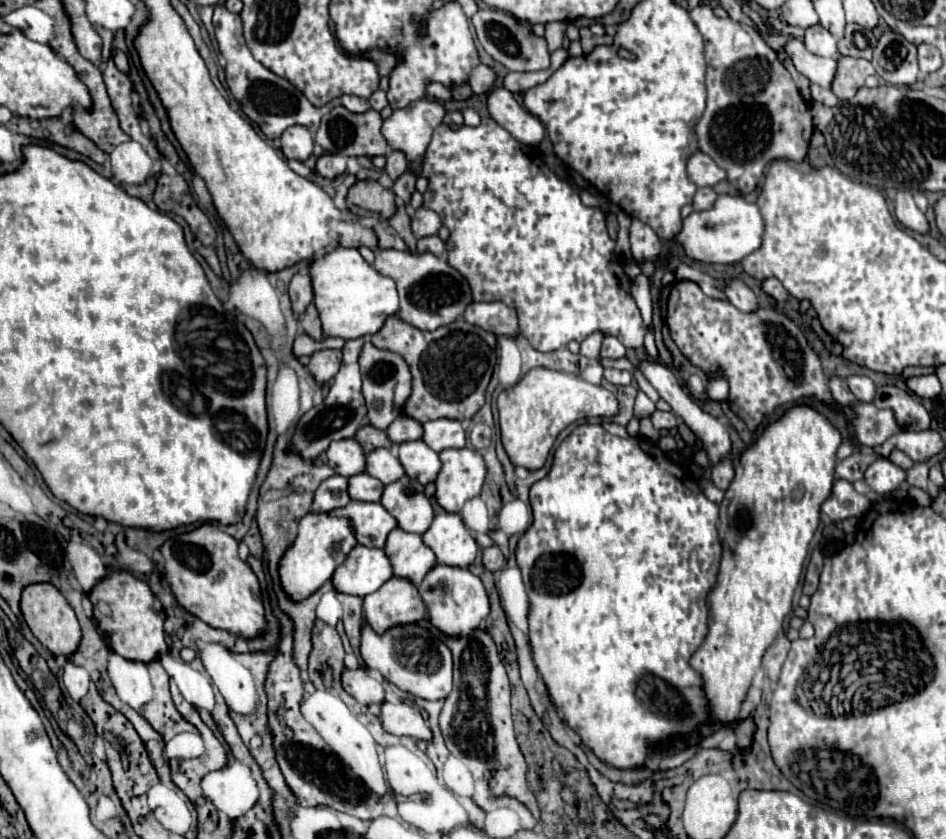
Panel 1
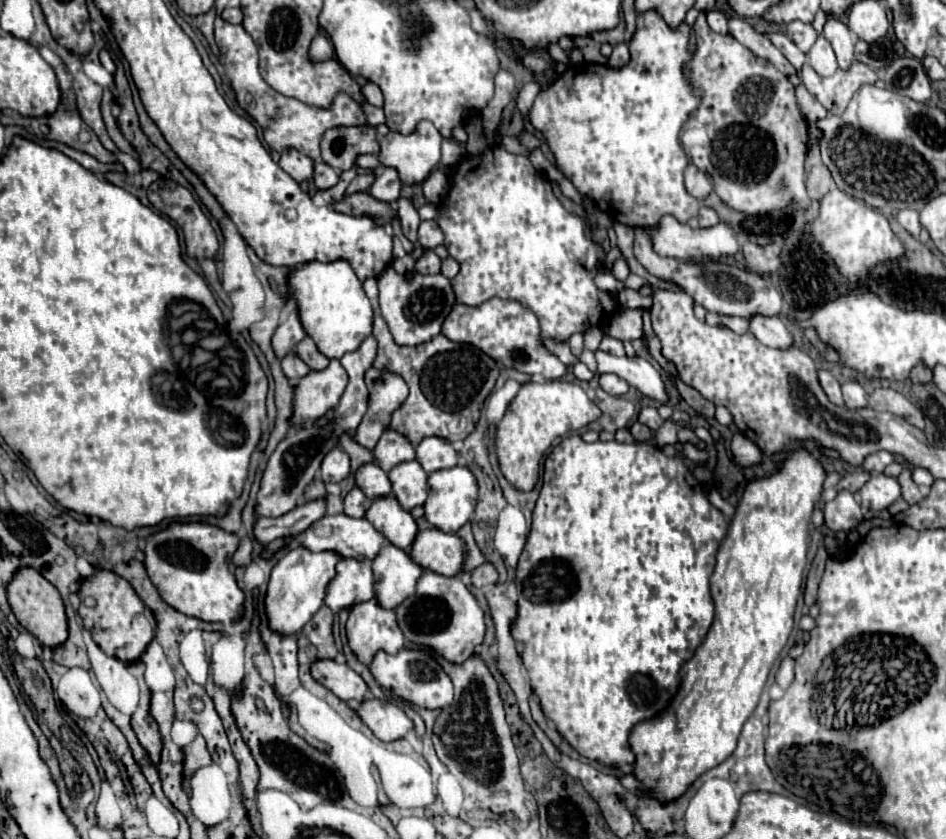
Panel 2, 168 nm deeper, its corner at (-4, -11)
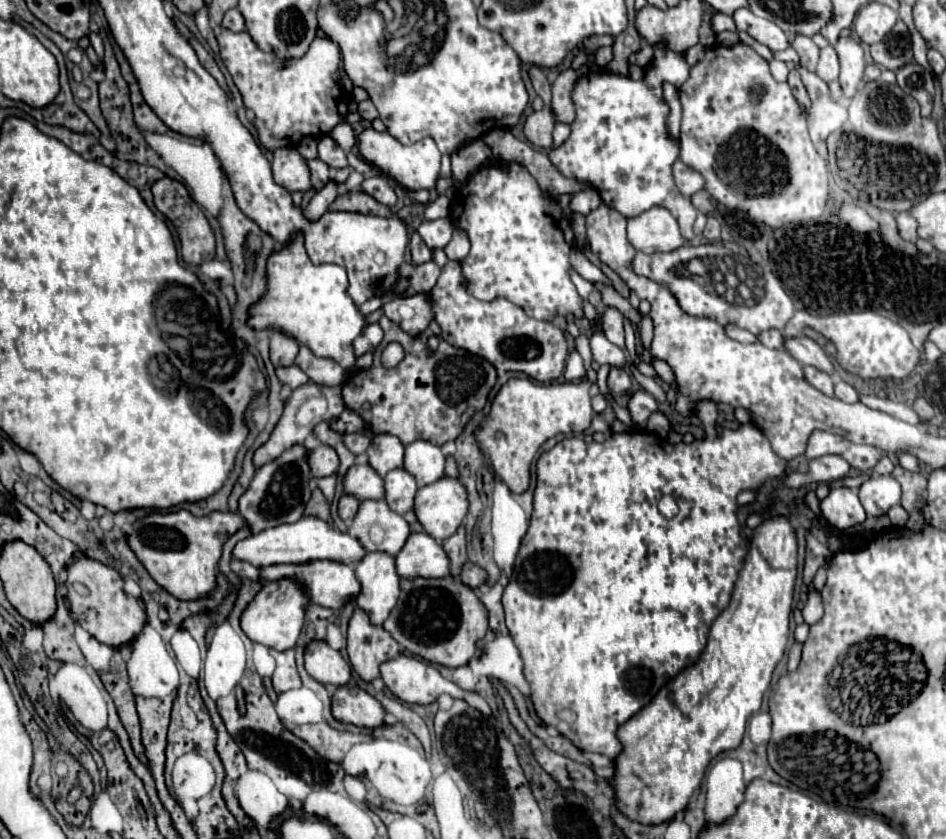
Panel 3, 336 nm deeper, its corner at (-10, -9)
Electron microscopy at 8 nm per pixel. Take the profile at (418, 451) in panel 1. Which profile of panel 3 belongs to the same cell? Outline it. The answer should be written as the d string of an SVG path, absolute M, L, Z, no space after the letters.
M393 469L383 479L387 485L385 501L391 505L391 509L395 509L399 515L411 511L415 505L415 495L419 491L415 477L407 469Z

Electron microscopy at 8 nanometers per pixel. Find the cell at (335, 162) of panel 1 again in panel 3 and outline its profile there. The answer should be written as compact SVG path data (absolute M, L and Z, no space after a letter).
M315 157L315 159L309 161L309 169L311 169L313 185L315 185L317 189L321 189L323 185L327 185L327 181L331 179L331 177L329 177L329 165L325 165L319 157Z

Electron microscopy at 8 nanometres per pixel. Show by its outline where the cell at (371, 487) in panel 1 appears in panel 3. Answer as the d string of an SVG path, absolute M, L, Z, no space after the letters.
M343 495L341 501L339 501L339 515L341 515L341 519L345 523L349 523L357 515L359 505L361 505L361 501L355 495Z

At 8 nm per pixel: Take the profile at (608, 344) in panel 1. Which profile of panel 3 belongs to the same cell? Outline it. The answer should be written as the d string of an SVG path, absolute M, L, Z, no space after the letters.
M605 307L603 309L603 333L605 337L625 349L625 337L623 337L623 315L617 311L617 309L611 309L611 307Z

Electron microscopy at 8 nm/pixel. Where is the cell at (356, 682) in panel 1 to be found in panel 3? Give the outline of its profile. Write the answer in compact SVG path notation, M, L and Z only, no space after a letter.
M311 641L311 645L307 645L305 669L327 687L345 687L351 681L351 665L325 641Z

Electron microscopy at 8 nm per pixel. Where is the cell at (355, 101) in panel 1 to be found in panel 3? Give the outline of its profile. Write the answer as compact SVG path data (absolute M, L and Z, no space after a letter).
M215 25L213 29L221 47L221 59L245 107L255 113L261 145L267 149L295 147L305 137L323 137L339 123L345 123L347 101L333 81L333 69L341 63L341 51L331 39L317 37L299 61L287 61L287 65L283 65L273 53L261 51L247 31L235 33L223 25Z

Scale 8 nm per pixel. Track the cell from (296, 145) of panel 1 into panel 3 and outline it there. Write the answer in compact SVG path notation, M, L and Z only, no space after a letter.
M293 147L277 149L273 159L275 181L285 189L293 191L309 191L311 189L311 173L307 159Z

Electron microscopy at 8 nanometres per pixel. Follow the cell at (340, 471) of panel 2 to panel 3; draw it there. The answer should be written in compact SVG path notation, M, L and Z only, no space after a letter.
M319 445L317 449L311 451L311 473L313 477L329 477L337 473L339 469L339 457L335 449L329 445Z

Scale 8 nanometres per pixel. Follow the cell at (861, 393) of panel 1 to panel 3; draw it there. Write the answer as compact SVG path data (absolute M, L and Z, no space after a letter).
M837 381L835 383L835 397L845 401L845 403L857 403L859 401L859 393L853 385L849 385L847 381Z

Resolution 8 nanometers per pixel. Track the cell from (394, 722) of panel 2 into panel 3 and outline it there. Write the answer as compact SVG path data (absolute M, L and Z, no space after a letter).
M351 683L333 691L333 715L343 723L375 729L385 725L387 711L371 693Z

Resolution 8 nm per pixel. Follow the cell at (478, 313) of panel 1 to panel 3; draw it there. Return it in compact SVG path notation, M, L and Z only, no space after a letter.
M449 261L443 267L437 285L431 289L431 297L435 297L435 321L443 329L443 339L449 345L485 357L497 369L527 373L535 381L551 381L563 375L569 351L563 331L549 321L529 317L519 305L503 297L493 301L471 297L463 287L459 261Z

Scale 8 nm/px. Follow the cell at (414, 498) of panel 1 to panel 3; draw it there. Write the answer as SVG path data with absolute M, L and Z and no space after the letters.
M367 499L351 521L351 533L363 537L367 551L385 551L393 557L403 549L411 535L409 523L389 509L385 499Z

